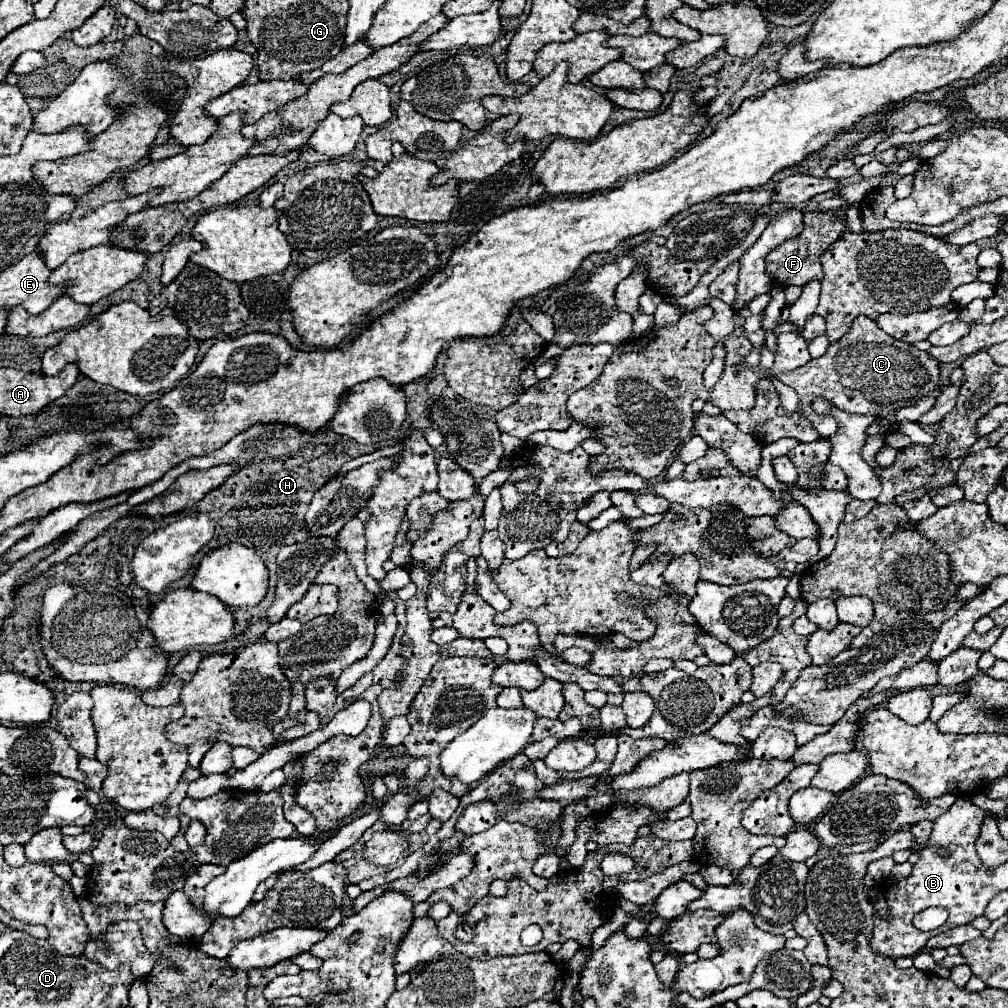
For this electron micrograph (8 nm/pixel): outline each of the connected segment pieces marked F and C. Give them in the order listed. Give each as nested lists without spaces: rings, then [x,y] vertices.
[[[812,211],[804,215],[804,229],[798,237],[784,241],[782,245],[774,247],[770,255],[766,255],[766,273],[772,275],[772,281],[786,287],[786,285],[806,285],[812,279],[822,279],[820,255],[840,237],[844,231],[842,217],[836,211]]]
[[[860,315],[846,337],[830,343],[822,357],[810,359],[804,367],[778,375],[778,379],[798,393],[798,409],[802,411],[802,417],[808,419],[818,431],[818,437],[830,439],[836,433],[832,431],[830,417],[816,417],[808,413],[814,397],[826,397],[832,405],[850,413],[888,417],[900,407],[918,403],[922,397],[940,387],[940,361],[934,361],[926,351],[918,351],[914,345],[894,341],[890,335],[882,333],[872,319]]]

